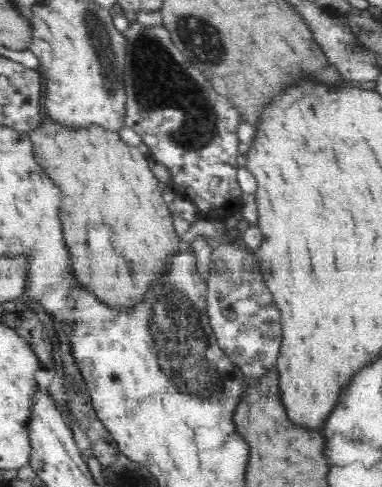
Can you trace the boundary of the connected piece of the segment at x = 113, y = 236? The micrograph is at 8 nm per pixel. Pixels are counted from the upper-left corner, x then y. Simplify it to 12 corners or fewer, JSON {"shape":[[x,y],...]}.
{"shape":[[48,117],[77,281],[130,311],[185,249],[138,148]]}

